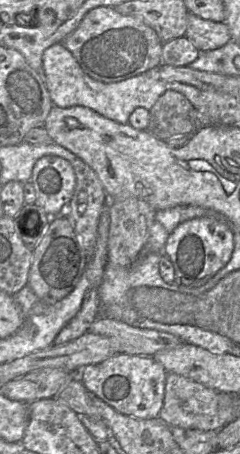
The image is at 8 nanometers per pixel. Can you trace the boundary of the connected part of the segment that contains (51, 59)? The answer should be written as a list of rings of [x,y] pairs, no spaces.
[[[61,43],[47,48],[42,57],[44,68],[44,83],[48,89],[54,106],[68,108],[73,106],[88,107],[102,116],[121,124],[127,124],[131,113],[142,107],[151,109],[159,97],[167,90],[183,94],[193,106],[201,90],[180,82],[166,82],[160,78],[159,69],[151,69],[137,76],[114,83],[104,83],[91,78],[80,67],[70,51]]]

